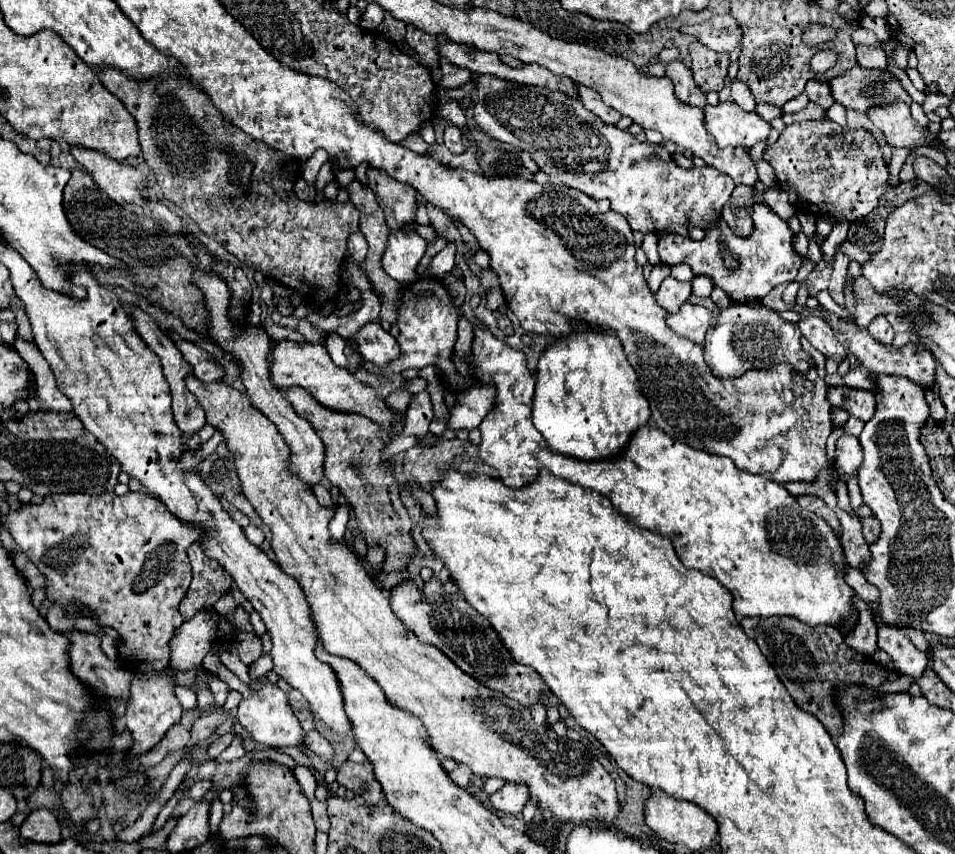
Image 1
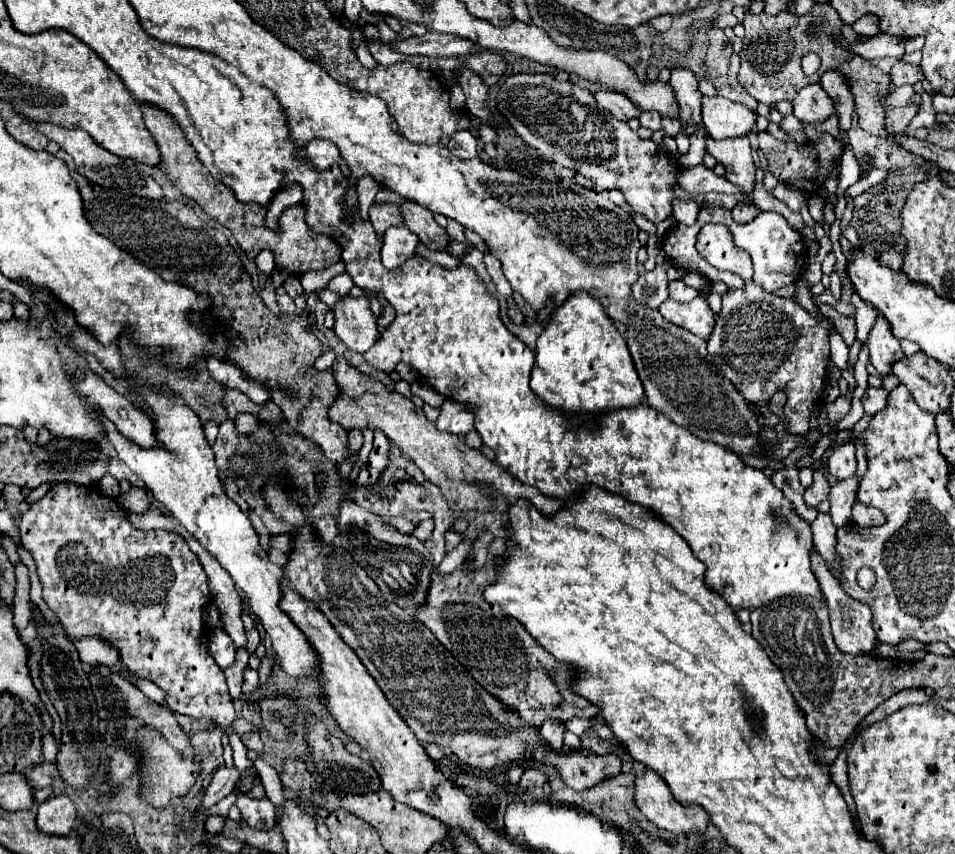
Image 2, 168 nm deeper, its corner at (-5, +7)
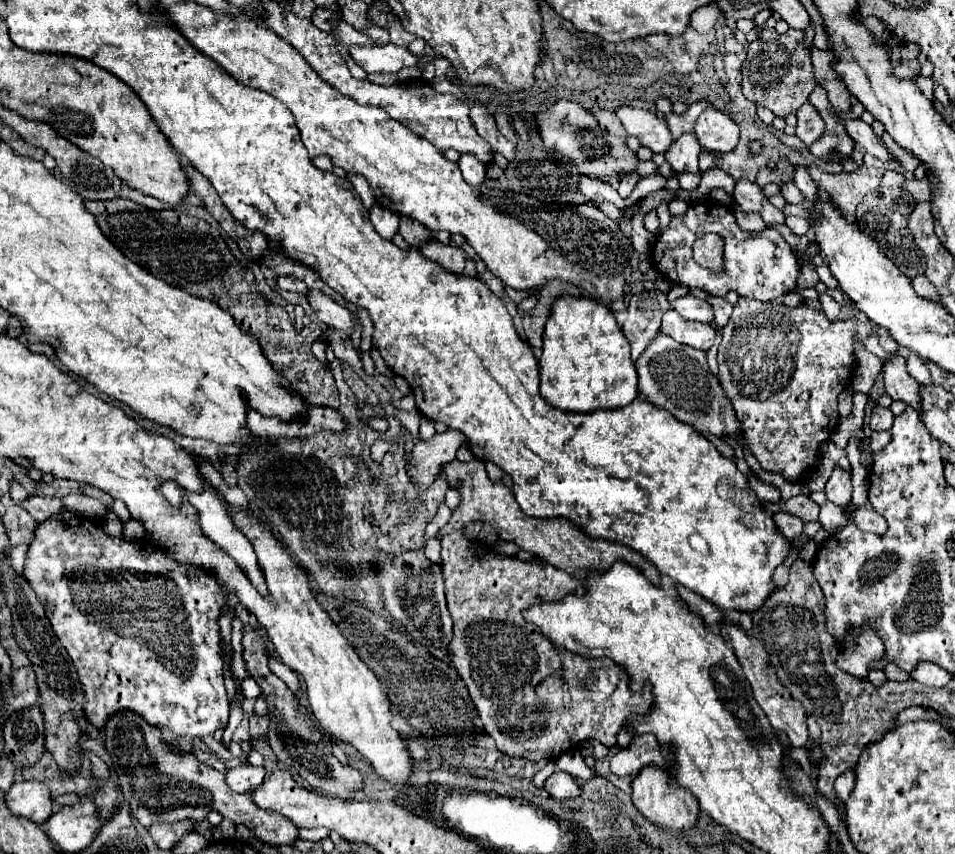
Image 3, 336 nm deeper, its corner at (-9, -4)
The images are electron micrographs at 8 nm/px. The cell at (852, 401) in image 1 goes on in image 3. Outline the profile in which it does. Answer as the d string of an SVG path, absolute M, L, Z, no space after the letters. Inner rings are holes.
M876 405L870 415L869 428L875 431L890 431L892 427L892 421L894 421L894 415L890 409L886 407L880 407Z

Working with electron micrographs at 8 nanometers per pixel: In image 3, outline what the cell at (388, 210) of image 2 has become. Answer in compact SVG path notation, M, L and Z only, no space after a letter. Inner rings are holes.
M402 215L400 217L400 235L412 245L412 247L422 247L422 243L428 243L430 239L434 239L434 233L428 227L422 227L422 223Z

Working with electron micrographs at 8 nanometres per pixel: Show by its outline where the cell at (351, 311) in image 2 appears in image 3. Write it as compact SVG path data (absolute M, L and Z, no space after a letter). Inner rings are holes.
M308 289L306 293L306 299L312 307L312 311L316 313L316 319L320 323L326 323L328 327L332 325L332 329L338 329L338 331L352 331L354 329L354 321L352 321L352 313L338 305L334 299L330 299L328 295L324 295L322 291L318 289Z

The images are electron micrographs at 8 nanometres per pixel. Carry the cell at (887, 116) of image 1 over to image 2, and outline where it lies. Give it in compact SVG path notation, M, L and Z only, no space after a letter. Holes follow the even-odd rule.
M862 56L846 60L838 66L838 70L850 80L860 128L874 136L888 138L892 132L886 128L888 110L884 106L884 100L888 98L888 90L892 84L890 74L878 70Z

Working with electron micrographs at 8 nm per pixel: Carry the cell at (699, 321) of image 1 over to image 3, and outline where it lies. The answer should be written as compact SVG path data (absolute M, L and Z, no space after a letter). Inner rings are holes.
M674 309L666 311L666 315L662 317L660 333L670 335L682 345L690 345L702 351L708 351L714 345L714 337L716 337L712 325L698 323L698 321L686 321Z

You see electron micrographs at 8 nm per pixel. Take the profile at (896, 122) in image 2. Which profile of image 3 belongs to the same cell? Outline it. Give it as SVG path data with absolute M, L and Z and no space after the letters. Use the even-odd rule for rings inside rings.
M886 132L880 137L895 161L906 171L913 172L918 166L918 160L906 149L902 149L891 137L886 135Z

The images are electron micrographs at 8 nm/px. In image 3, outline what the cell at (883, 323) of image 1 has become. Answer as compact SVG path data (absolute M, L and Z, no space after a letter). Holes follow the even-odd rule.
M894 355L890 357L890 361L884 363L884 385L886 393L894 401L902 401L908 407L914 407L918 413L922 413L920 385L908 375L906 361L902 355Z

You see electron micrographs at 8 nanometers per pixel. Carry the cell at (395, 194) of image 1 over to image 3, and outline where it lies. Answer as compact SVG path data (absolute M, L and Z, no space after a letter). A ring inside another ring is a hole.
M436 239L426 243L424 247L420 247L422 255L440 263L446 271L452 271L454 275L470 275L470 277L478 277L474 263L470 261L470 257L454 245L442 245Z

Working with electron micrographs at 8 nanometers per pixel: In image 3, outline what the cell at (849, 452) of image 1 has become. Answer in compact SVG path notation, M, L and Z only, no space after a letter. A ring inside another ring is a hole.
M840 467L834 469L832 477L826 483L826 497L840 507L846 507L852 501L852 481L850 481L850 473L842 471Z

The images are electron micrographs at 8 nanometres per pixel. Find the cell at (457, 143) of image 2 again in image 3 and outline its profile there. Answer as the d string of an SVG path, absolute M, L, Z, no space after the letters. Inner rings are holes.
M462 155L458 163L462 177L470 185L482 185L486 181L486 167L474 155Z

